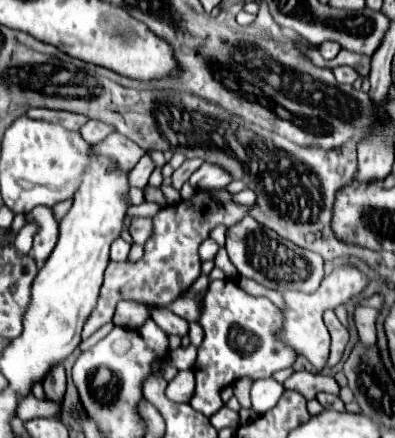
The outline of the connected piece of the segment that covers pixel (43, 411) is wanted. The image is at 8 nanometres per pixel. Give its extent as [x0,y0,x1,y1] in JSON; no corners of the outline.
[18,394,60,422]

